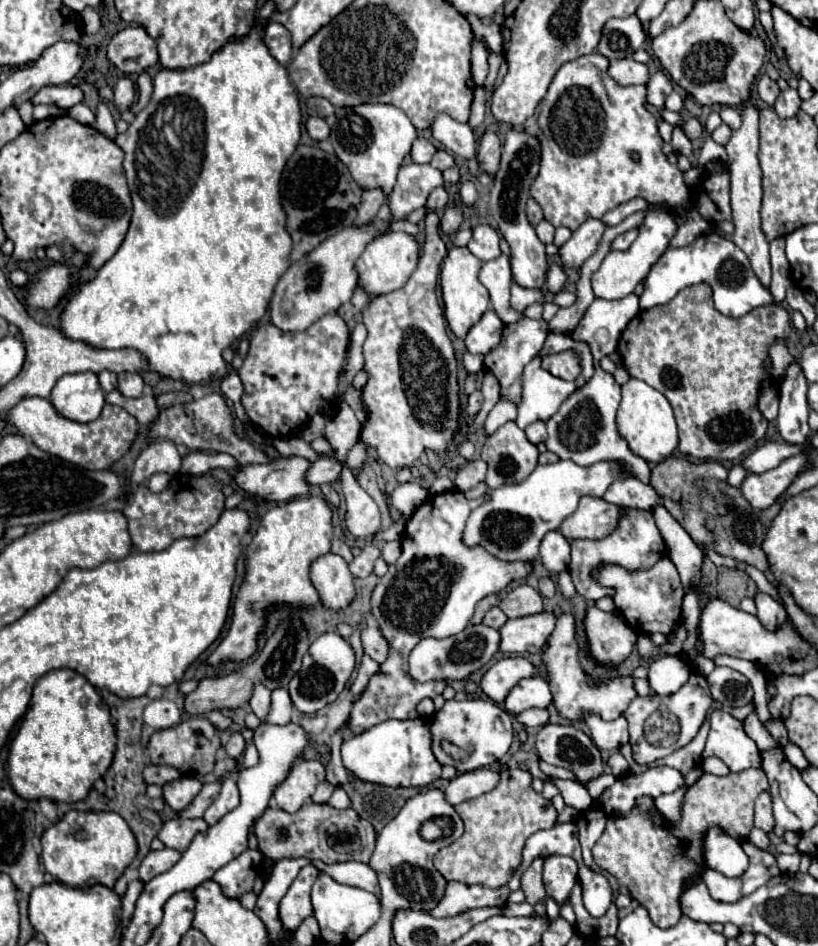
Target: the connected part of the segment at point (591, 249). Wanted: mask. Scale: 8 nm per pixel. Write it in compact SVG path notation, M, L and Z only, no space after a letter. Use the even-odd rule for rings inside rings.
M587 219L575 233L573 237L561 245L559 255L565 267L581 267L595 251L597 245L601 243L601 237L605 233L605 223L601 219Z

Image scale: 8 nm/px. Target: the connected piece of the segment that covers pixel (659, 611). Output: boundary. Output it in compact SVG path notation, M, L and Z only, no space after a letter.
M663 555L651 569L625 569L617 563L607 563L591 569L591 577L597 579L603 587L613 587L617 595L613 597L617 611L625 617L625 621L637 633L671 633L681 623L681 601L683 601L683 587L679 581L679 573L675 563Z

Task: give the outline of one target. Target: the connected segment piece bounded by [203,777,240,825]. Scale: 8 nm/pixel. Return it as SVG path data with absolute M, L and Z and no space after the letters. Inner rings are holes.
M233 777L223 779L219 797L207 807L203 819L207 825L215 825L225 813L229 813L231 809L235 809L240 803L240 794L237 791L237 783L233 781Z

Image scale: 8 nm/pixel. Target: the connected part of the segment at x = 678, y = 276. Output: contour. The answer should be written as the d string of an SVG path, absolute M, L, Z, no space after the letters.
M701 235L683 249L667 249L663 253L663 257L651 267L647 275L639 305L641 309L651 309L655 305L669 303L681 289L695 283L711 285L715 307L727 317L741 317L755 307L773 303L771 291L759 281L751 269L749 257L739 247L735 247L735 243L717 235Z

